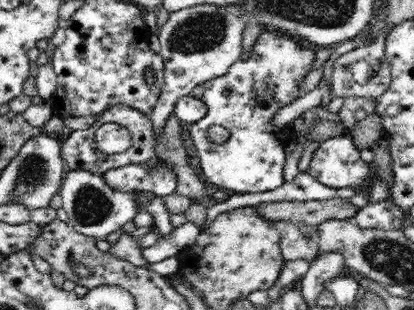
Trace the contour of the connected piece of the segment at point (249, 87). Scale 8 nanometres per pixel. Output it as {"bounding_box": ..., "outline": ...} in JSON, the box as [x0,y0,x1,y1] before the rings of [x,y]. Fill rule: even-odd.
{"bounding_box":[188,30,316,194],"outline":[[[264,30],[254,45],[250,58],[244,62],[234,63],[223,77],[213,78],[203,84],[204,93],[201,99],[208,107],[208,114],[204,119],[190,125],[188,129],[200,158],[202,174],[206,176],[209,184],[226,188],[237,194],[266,192],[282,186],[285,182],[282,173],[286,158],[284,145],[286,137],[295,137],[295,133],[290,124],[274,125],[272,116],[300,96],[299,86],[312,70],[316,53],[316,48],[301,44],[284,35],[283,32]],[[212,125],[220,125],[228,130],[230,136],[226,142],[216,144],[209,141],[206,130]]]}

